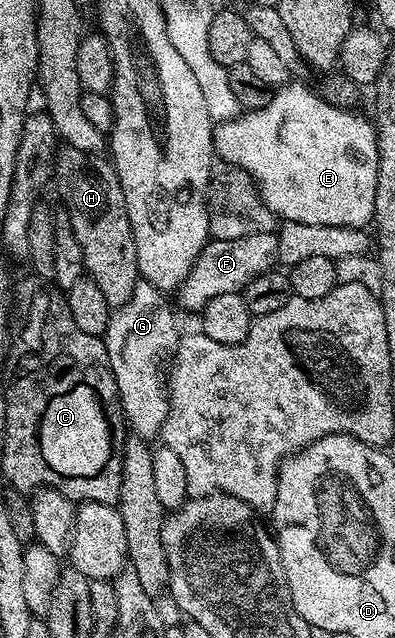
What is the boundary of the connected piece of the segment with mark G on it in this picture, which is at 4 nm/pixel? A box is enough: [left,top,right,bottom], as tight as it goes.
[103,279,179,441]

